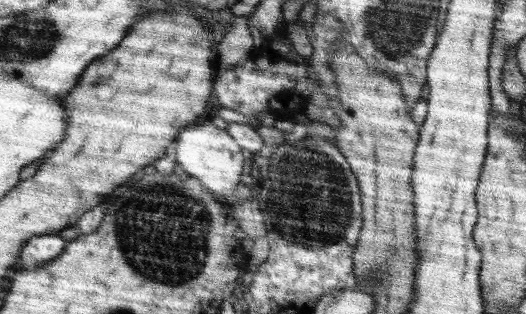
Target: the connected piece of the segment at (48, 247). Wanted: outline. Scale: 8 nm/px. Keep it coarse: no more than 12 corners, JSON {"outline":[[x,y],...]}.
{"outline":[[43,235],[21,248],[21,268],[37,268],[61,254],[63,238]]}

